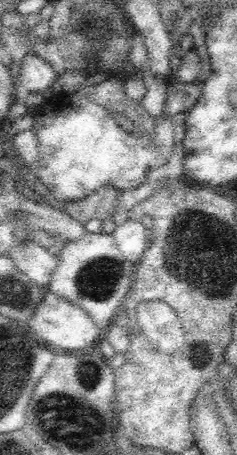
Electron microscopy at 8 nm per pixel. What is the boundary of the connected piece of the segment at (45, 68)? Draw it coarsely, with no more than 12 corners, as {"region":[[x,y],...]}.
{"region":[[31,52],[22,58],[18,83],[47,93],[57,73]]}

